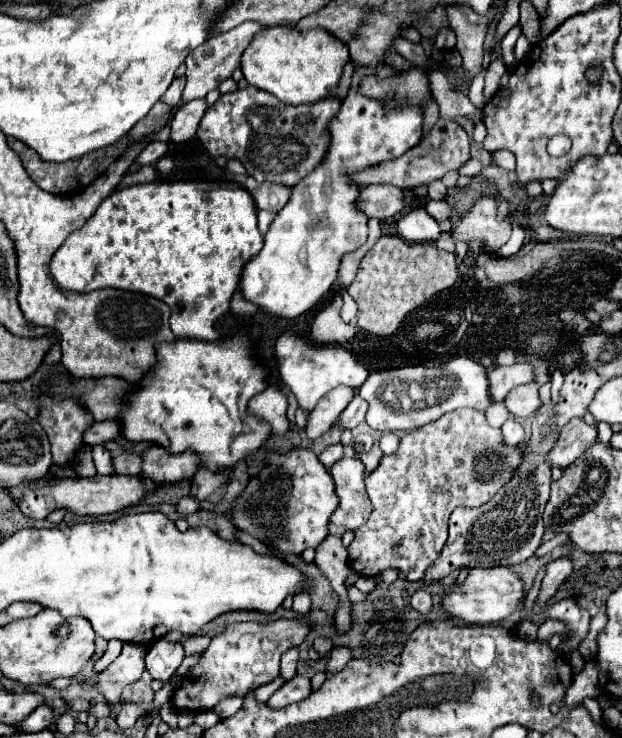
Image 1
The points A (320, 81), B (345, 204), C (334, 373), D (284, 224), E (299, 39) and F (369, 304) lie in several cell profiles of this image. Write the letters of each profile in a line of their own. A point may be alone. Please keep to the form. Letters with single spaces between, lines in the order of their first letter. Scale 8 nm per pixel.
A E
B D
C
F

